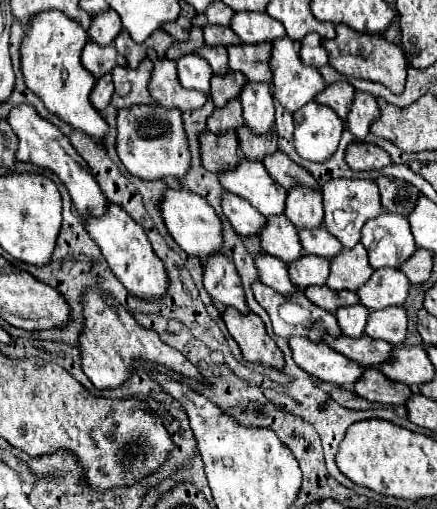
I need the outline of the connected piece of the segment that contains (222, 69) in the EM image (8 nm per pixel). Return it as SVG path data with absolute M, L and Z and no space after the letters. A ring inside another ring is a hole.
M201 46L201 48L197 50L197 54L199 54L201 58L205 58L205 60L211 64L213 74L221 76L221 74L227 74L227 72L229 72L225 46Z

